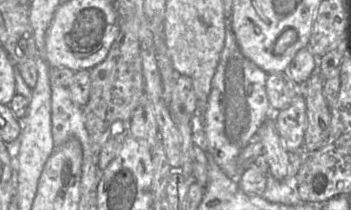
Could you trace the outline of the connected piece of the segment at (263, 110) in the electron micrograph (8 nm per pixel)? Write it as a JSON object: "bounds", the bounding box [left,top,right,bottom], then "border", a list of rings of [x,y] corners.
{"bounds":[191,25,273,179],"border":[[[227,25],[225,43],[220,55],[215,74],[211,83],[211,91],[206,106],[201,112],[197,112],[191,117],[193,143],[200,146],[204,151],[208,150],[218,156],[218,151],[225,155],[234,155],[233,159],[225,162],[225,167],[229,170],[226,173],[232,179],[238,177],[236,159],[240,152],[256,136],[264,121],[273,115],[273,109],[269,103],[266,92],[267,73],[246,58],[241,52],[236,37],[231,27]]]}

